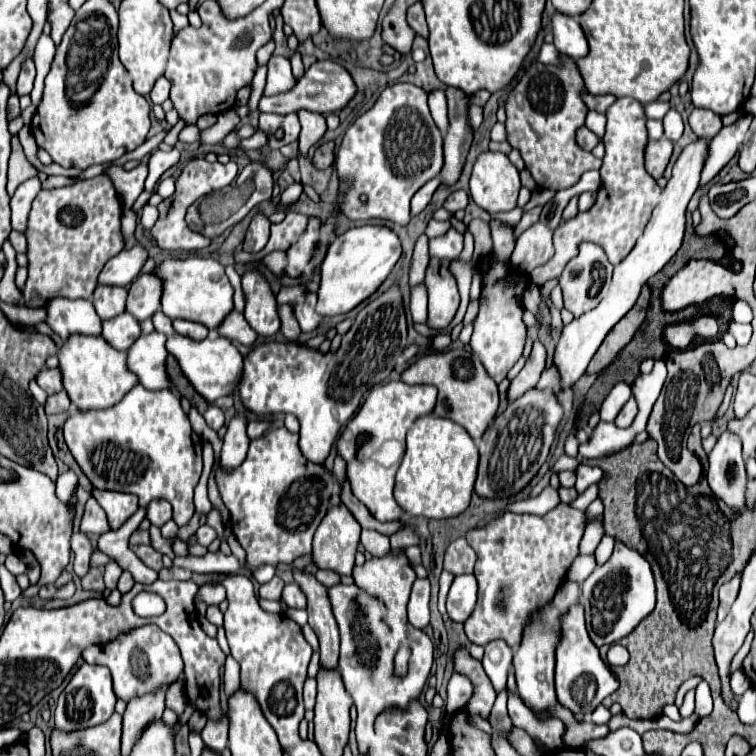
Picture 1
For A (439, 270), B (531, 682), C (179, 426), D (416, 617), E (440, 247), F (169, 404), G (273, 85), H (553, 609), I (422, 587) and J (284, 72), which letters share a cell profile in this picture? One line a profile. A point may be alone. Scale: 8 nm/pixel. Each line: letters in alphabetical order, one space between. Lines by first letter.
A
B H
C F
D I
E
G J

